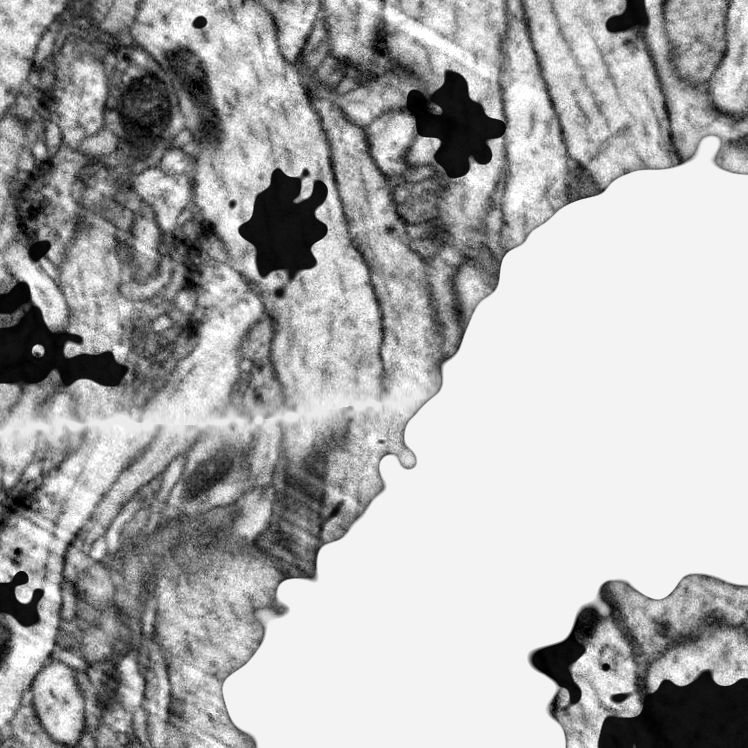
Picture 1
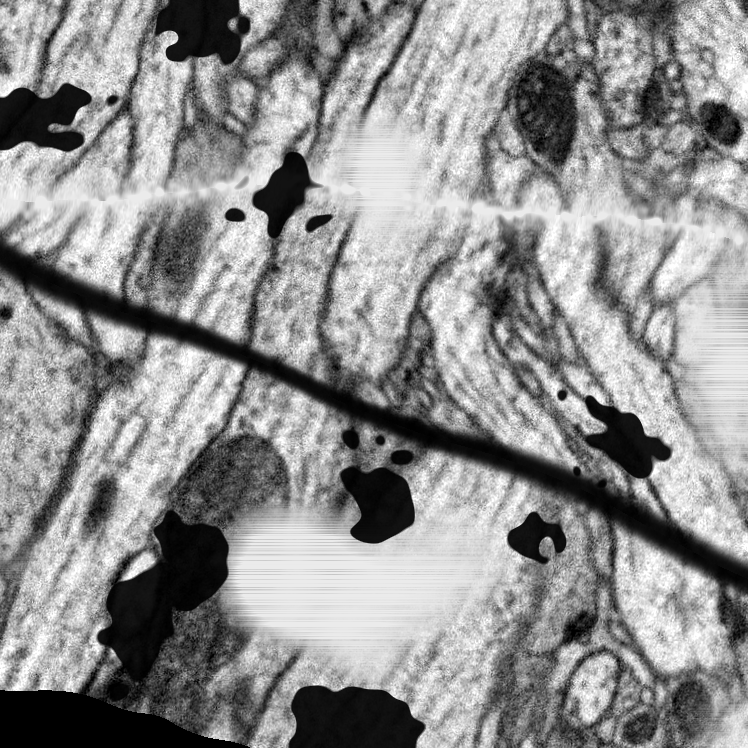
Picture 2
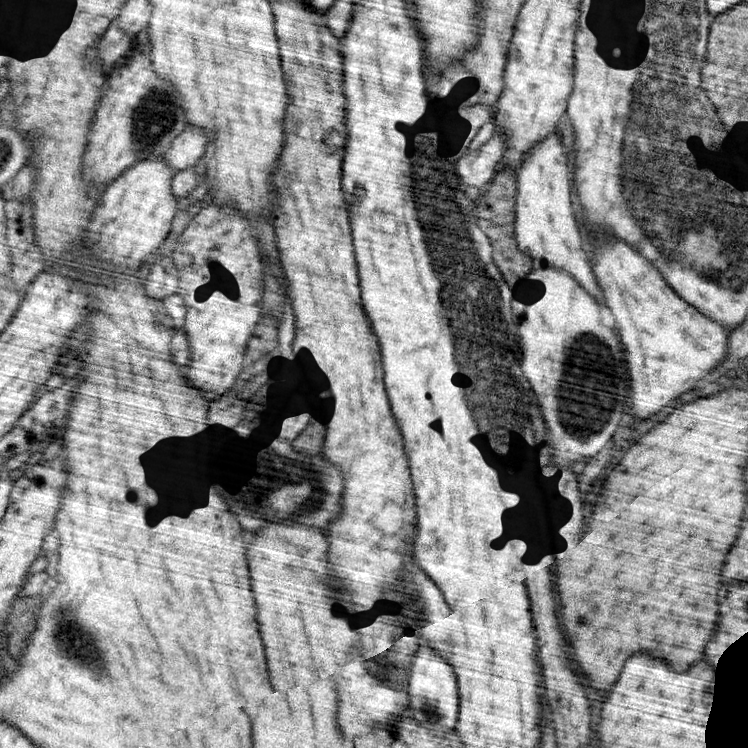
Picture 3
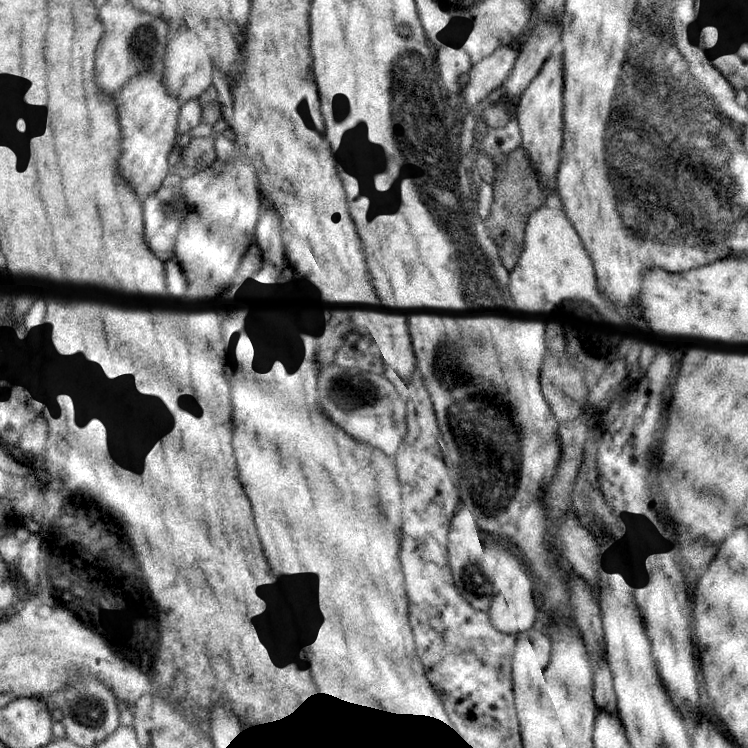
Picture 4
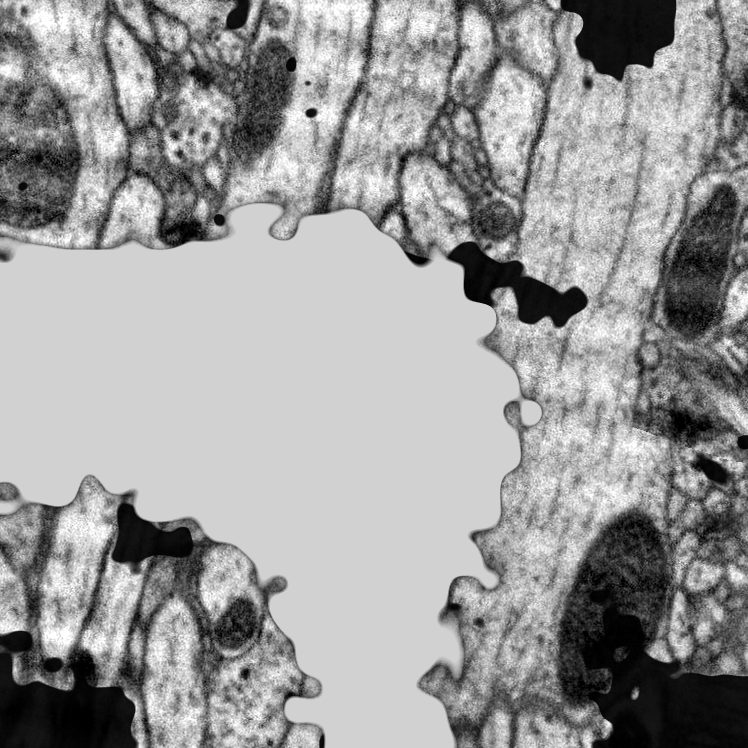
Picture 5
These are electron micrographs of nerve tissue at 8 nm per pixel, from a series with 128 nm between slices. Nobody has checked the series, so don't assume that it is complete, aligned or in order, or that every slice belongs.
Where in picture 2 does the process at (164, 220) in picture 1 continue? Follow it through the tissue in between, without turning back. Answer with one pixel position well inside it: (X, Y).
(506, 175)

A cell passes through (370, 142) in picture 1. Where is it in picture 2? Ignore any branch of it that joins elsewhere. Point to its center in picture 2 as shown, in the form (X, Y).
(216, 246)

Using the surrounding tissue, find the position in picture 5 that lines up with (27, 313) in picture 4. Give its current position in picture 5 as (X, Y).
(648, 372)

